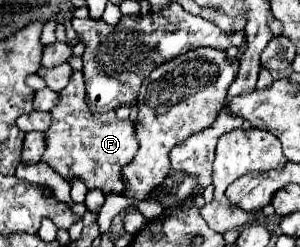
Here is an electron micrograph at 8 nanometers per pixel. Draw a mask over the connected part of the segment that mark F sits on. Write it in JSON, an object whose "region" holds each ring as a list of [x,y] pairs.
{"region":[[[82,71],[72,73],[72,81],[58,93],[60,101],[52,107],[52,125],[46,131],[46,151],[42,161],[50,165],[64,179],[80,179],[88,189],[102,189],[104,193],[122,193],[120,167],[124,167],[138,151],[134,123],[122,121],[114,111],[88,113],[84,101]]]}

